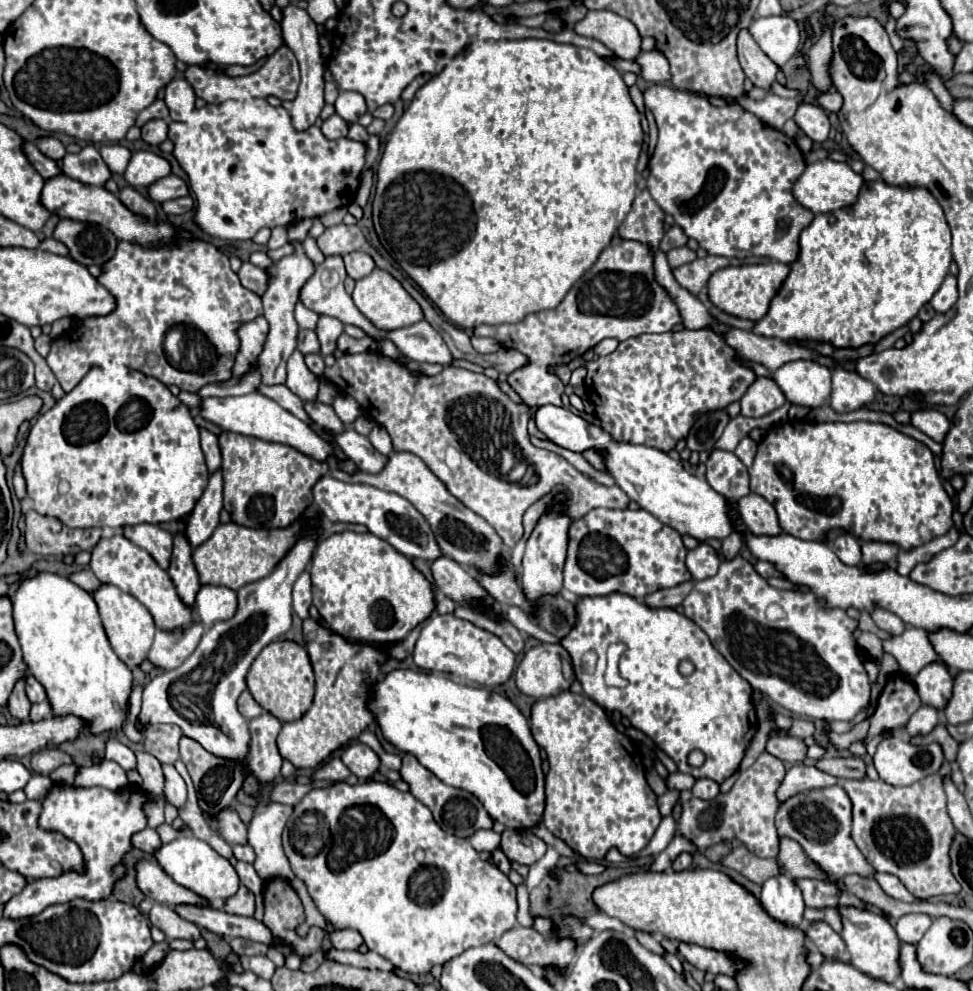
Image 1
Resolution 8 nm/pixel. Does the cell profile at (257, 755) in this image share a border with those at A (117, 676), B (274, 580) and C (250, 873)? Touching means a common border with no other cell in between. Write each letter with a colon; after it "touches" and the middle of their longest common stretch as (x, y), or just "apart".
A: apart
B: touches (248, 757)
C: apart

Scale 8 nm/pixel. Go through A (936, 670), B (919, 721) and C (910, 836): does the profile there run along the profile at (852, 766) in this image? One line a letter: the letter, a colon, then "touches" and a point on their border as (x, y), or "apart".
A: apart
B: apart
C: touches (855, 778)

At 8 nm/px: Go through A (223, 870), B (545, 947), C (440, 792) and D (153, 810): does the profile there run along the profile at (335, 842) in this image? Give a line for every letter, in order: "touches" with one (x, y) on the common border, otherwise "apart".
A: apart
B: touches (506, 931)
C: touches (434, 818)
D: apart

